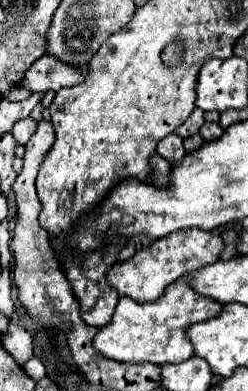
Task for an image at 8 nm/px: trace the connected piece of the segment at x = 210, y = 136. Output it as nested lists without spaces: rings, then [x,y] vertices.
[[[205,122],[205,124],[203,124],[203,128],[199,130],[199,134],[203,136],[203,140],[205,140],[205,142],[211,142],[211,140],[221,138],[223,128],[221,128],[217,122]]]

